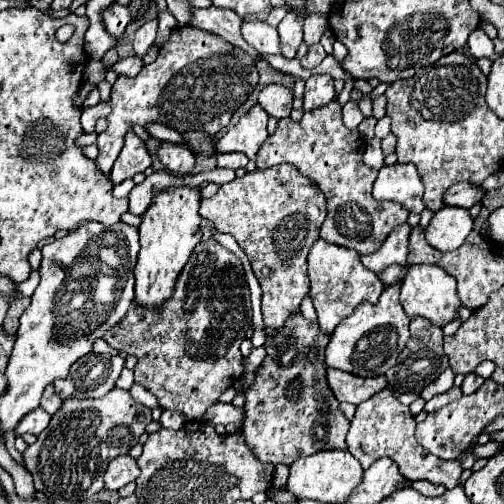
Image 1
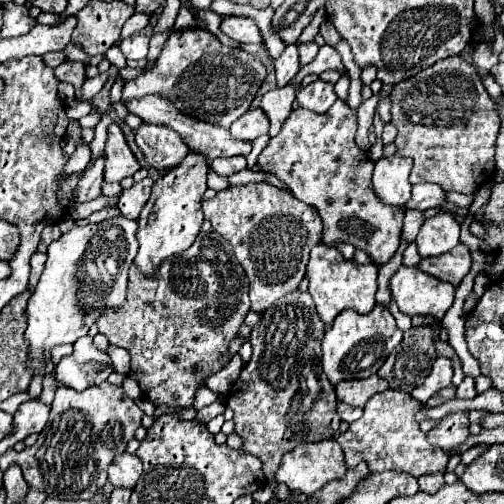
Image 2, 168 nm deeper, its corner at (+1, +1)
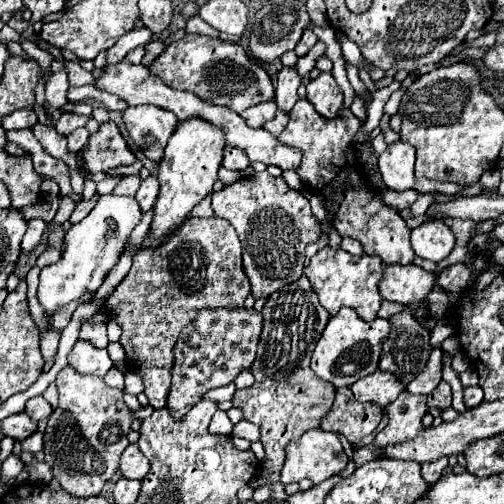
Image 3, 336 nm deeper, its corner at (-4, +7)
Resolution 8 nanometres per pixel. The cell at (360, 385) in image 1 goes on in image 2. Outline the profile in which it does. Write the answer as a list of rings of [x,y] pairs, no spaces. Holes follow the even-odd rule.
[[[370,376],[366,380],[344,380],[336,384],[336,394],[338,400],[350,406],[364,406],[374,394],[382,392],[388,388],[388,380],[380,376]]]

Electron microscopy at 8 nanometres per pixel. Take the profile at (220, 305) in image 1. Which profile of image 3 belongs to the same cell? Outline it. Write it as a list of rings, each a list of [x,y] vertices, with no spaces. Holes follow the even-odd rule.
[[[217,216],[189,218],[163,246],[155,250],[141,250],[137,256],[133,256],[133,266],[125,280],[105,302],[105,312],[123,328],[119,342],[125,348],[129,370],[139,374],[145,384],[143,394],[149,398],[149,406],[159,410],[167,402],[167,388],[171,386],[171,352],[175,340],[179,338],[179,330],[195,318],[195,312],[199,312],[199,308],[243,306],[249,292],[251,284],[241,268],[241,244],[237,232],[227,220],[221,220]]]

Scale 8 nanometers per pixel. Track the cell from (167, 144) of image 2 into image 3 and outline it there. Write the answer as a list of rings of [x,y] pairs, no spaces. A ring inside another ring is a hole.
[[[129,106],[123,110],[123,122],[133,142],[155,162],[163,158],[165,144],[177,126],[177,118],[171,112],[155,106],[137,106],[137,110]]]

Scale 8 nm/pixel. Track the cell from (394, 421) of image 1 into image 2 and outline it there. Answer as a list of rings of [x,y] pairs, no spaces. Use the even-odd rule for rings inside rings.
[[[388,388],[372,396],[364,406],[362,418],[352,422],[344,434],[336,436],[338,444],[346,454],[348,468],[358,466],[360,462],[368,462],[370,470],[374,472],[396,470],[396,472],[408,472],[414,478],[420,478],[424,474],[446,472],[450,456],[442,454],[442,450],[434,450],[426,442],[424,432],[418,428],[418,422],[414,420],[418,408],[420,402],[416,402],[410,394],[400,390]]]

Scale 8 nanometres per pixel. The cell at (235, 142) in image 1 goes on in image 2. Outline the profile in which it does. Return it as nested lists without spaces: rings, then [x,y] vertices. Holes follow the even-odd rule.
[[[260,108],[248,110],[244,116],[240,116],[232,126],[230,126],[232,138],[252,142],[262,134],[268,134],[268,118]]]

